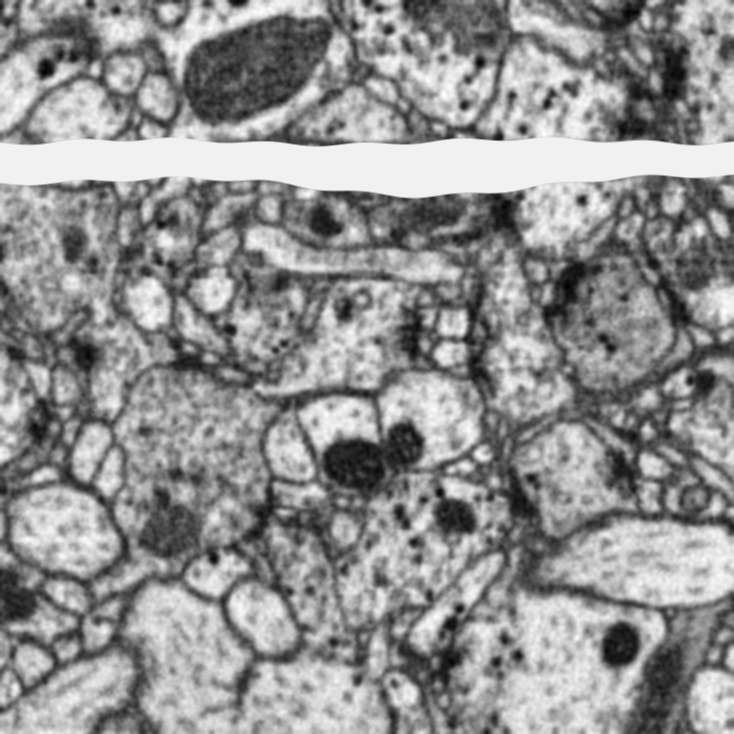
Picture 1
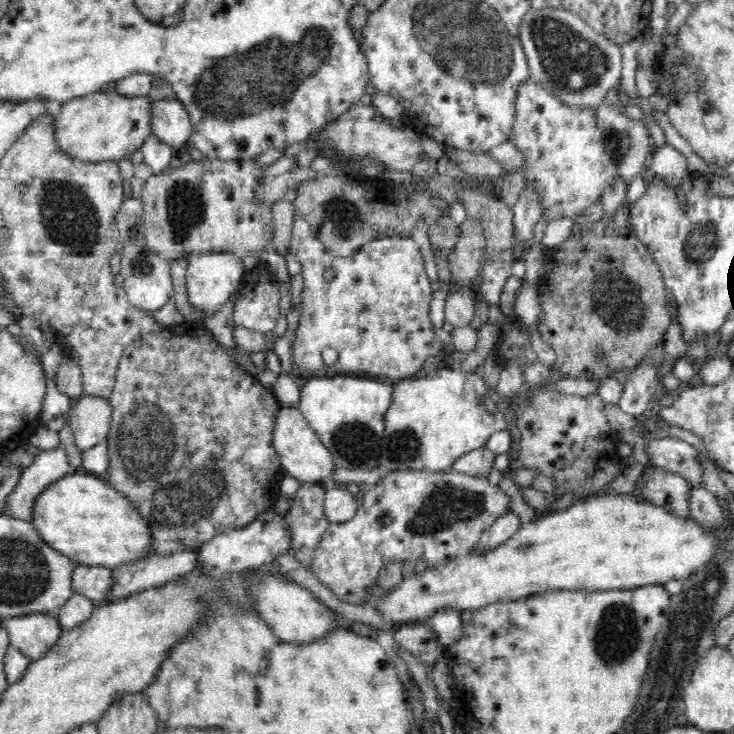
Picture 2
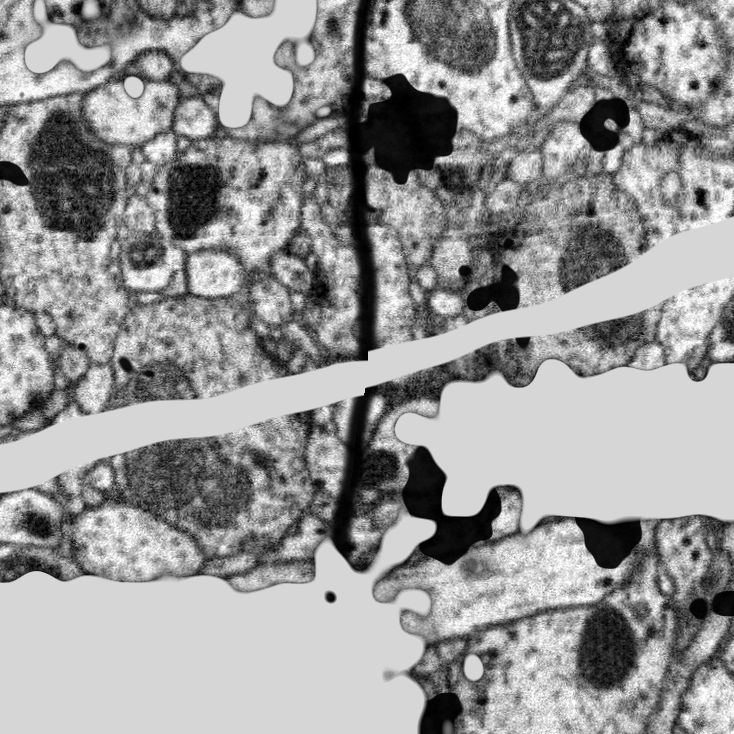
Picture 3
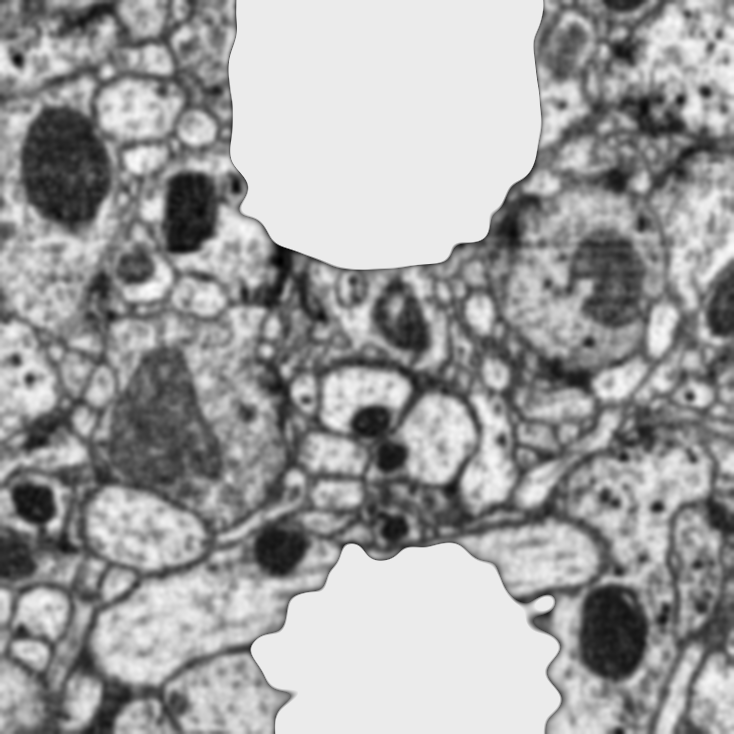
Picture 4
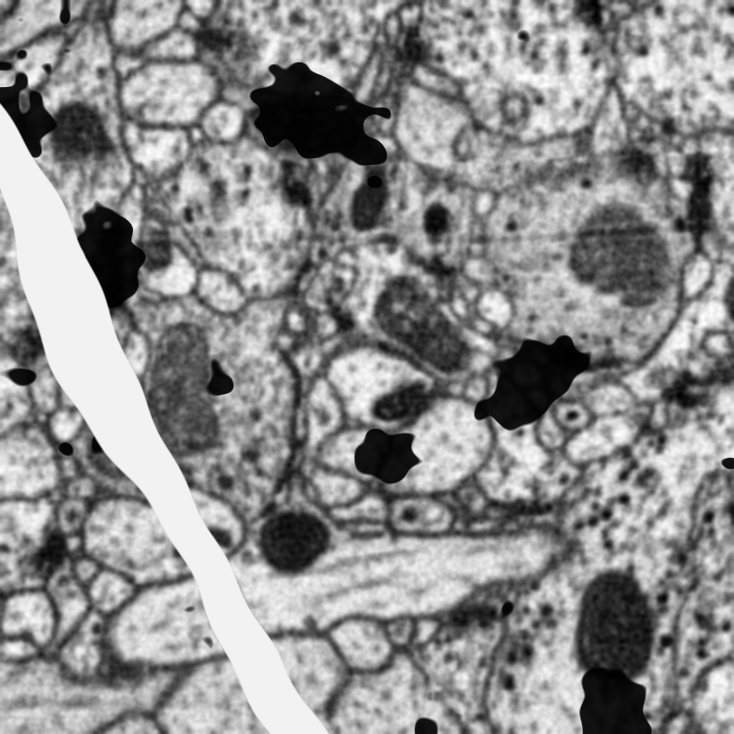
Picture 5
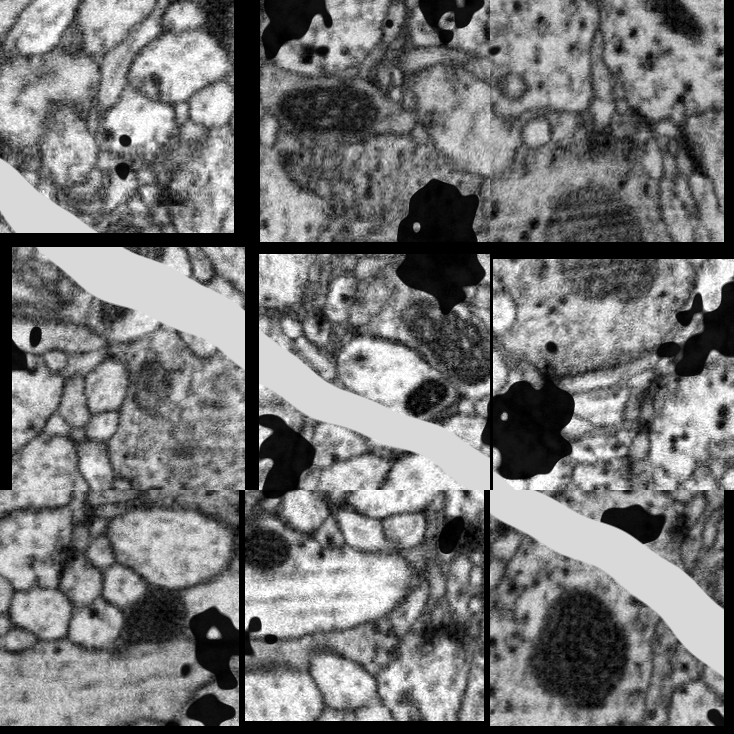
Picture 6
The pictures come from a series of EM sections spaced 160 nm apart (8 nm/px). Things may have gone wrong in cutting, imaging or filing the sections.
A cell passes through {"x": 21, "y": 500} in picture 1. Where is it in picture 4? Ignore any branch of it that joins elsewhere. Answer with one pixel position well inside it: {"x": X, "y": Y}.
{"x": 130, "y": 526}

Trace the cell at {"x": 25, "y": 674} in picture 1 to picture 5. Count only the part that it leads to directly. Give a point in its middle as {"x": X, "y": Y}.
{"x": 31, "y": 614}

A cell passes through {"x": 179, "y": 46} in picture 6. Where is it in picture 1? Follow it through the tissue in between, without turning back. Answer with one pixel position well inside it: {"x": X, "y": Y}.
{"x": 84, "y": 114}

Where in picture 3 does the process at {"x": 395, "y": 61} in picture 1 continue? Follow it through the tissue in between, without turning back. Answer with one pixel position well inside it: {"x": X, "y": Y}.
{"x": 441, "y": 37}

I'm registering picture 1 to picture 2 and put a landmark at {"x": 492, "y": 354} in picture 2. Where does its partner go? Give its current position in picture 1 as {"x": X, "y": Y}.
{"x": 492, "y": 367}

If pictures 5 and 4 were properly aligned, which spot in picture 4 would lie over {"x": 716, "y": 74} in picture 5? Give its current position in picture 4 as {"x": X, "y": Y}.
{"x": 697, "y": 84}

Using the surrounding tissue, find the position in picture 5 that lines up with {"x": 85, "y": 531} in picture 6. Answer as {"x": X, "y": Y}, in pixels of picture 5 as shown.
{"x": 82, "y": 526}

